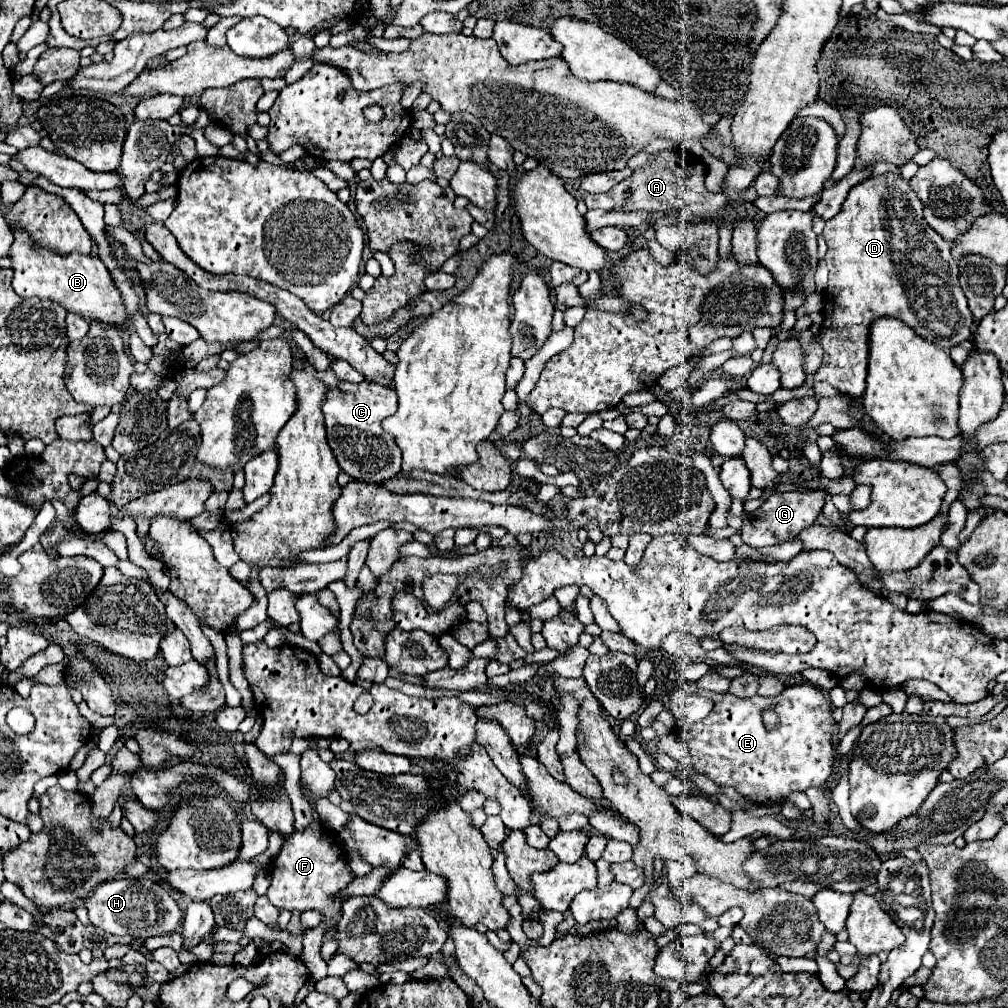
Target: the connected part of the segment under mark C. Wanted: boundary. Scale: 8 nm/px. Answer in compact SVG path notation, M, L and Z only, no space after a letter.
M332 369L316 371L316 377L326 385L326 399L322 403L326 441L348 475L366 483L382 483L400 473L402 457L392 435L382 429L382 421L396 413L396 391L376 385L372 381L348 383L340 381Z

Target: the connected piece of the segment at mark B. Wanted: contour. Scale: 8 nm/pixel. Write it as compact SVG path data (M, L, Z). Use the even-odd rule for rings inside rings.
M12 225L14 231L14 243L10 247L10 261L14 269L12 287L20 297L40 297L40 299L52 299L64 305L66 311L78 313L88 321L98 321L102 325L114 325L118 329L124 327L128 321L120 291L114 287L114 281L106 269L106 265L92 257L82 253L68 253L60 257L58 253L52 253L50 249L40 249L26 233L20 229L20 225Z

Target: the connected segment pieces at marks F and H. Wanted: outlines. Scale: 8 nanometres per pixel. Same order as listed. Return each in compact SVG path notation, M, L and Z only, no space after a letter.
M312 801L310 803L310 809L312 809L312 823L304 829L304 831L294 831L292 837L288 837L284 841L284 847L280 851L280 855L276 857L274 865L272 865L272 883L268 887L268 899L274 907L278 909L288 909L288 911L308 911L308 909L314 909L322 915L322 921L326 923L326 931L334 929L342 917L342 901L344 897L338 897L338 893L342 893L350 881L354 879L354 873L352 869L348 867L346 863L346 853L340 853L340 845L336 845L336 835L328 835L324 829L322 829L322 823L320 823L320 817L318 817L318 811L316 811L316 805Z
M118 877L98 885L86 899L90 923L110 935L130 935L134 939L148 939L154 935L174 933L180 929L182 911L172 899L170 891L146 877Z

